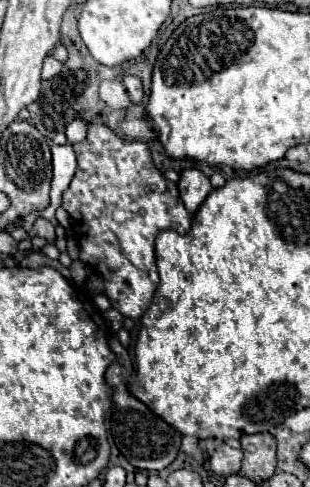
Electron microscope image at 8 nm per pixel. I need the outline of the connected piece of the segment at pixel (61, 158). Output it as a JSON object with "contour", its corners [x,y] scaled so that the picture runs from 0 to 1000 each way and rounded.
{"contour":[[[223,296],[210,300],[165,300],[171,312],[171,374],[165,374],[165,419],[152,423],[152,431],[139,431],[139,448],[152,448],[158,456],[177,456],[177,431],[197,423],[197,398],[216,390],[242,345],[248,345],[248,329],[235,316],[235,304]]]}

